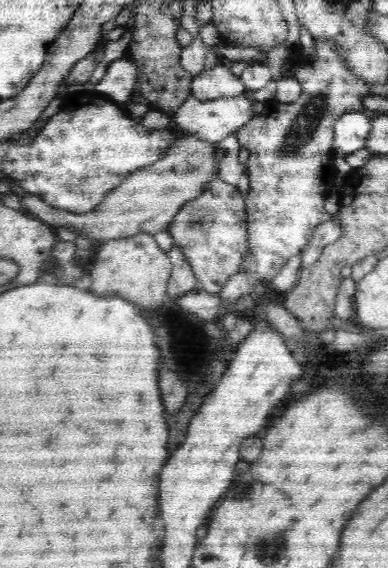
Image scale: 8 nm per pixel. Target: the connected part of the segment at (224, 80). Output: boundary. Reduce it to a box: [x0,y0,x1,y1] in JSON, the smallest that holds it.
[191,65,245,101]

